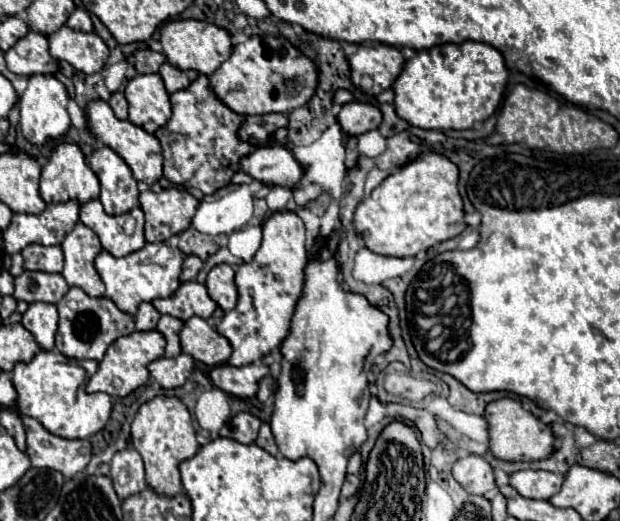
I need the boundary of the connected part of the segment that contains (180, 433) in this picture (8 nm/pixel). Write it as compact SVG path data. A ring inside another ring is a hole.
M157 396L151 402L143 404L131 424L131 438L133 438L133 448L143 456L147 486L161 496L177 496L183 490L179 464L191 458L199 450L193 422L185 404L177 398L167 398L167 396Z

